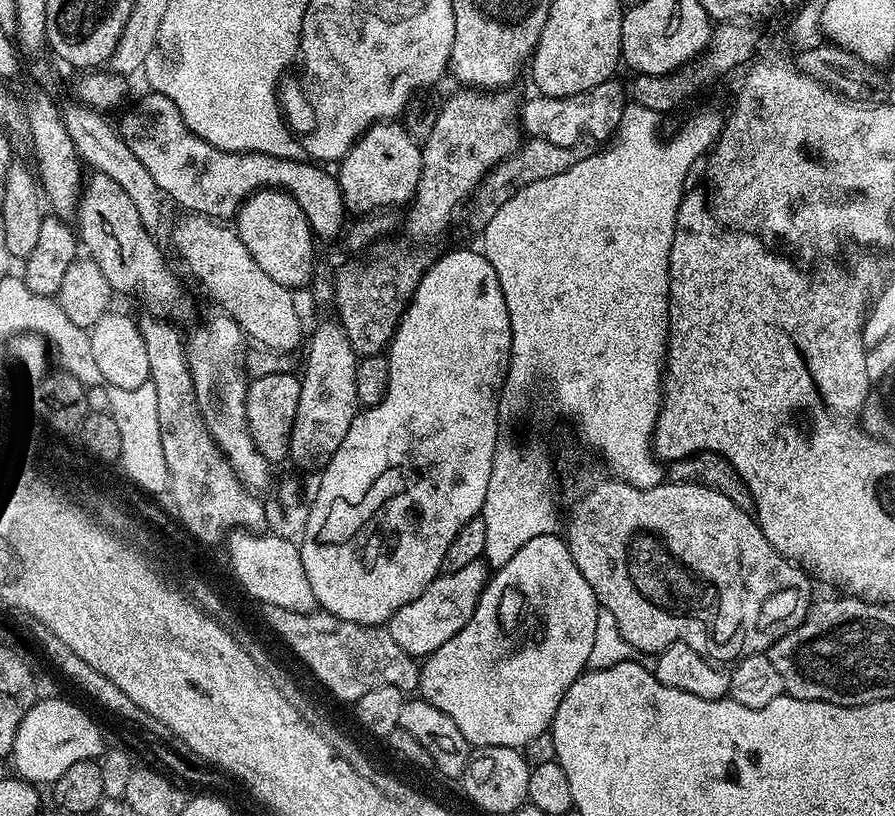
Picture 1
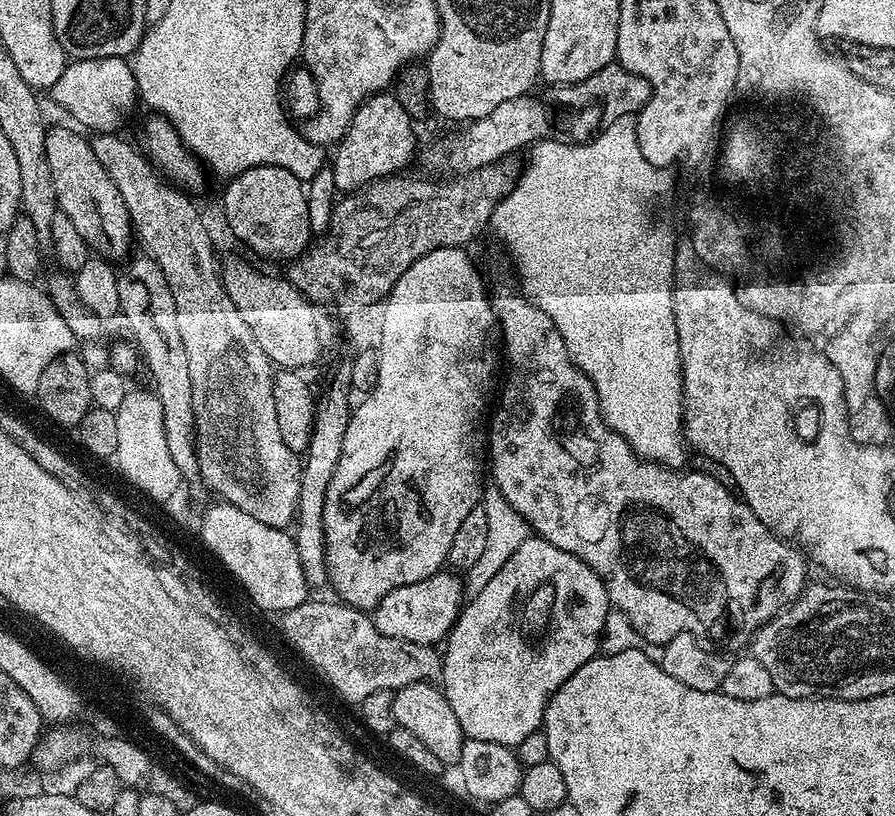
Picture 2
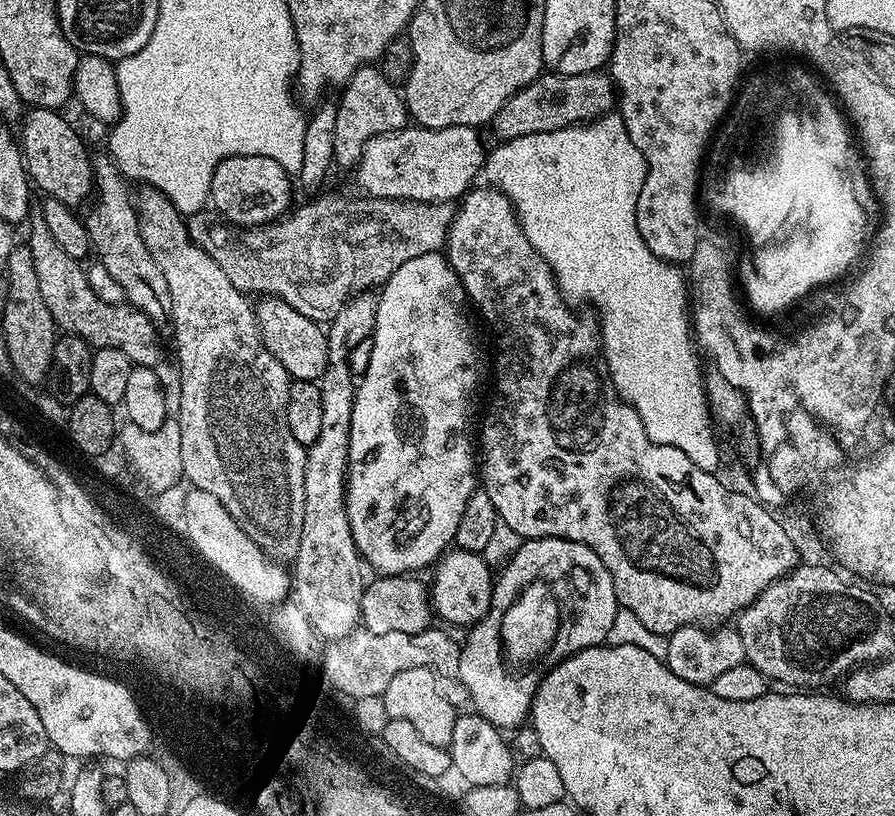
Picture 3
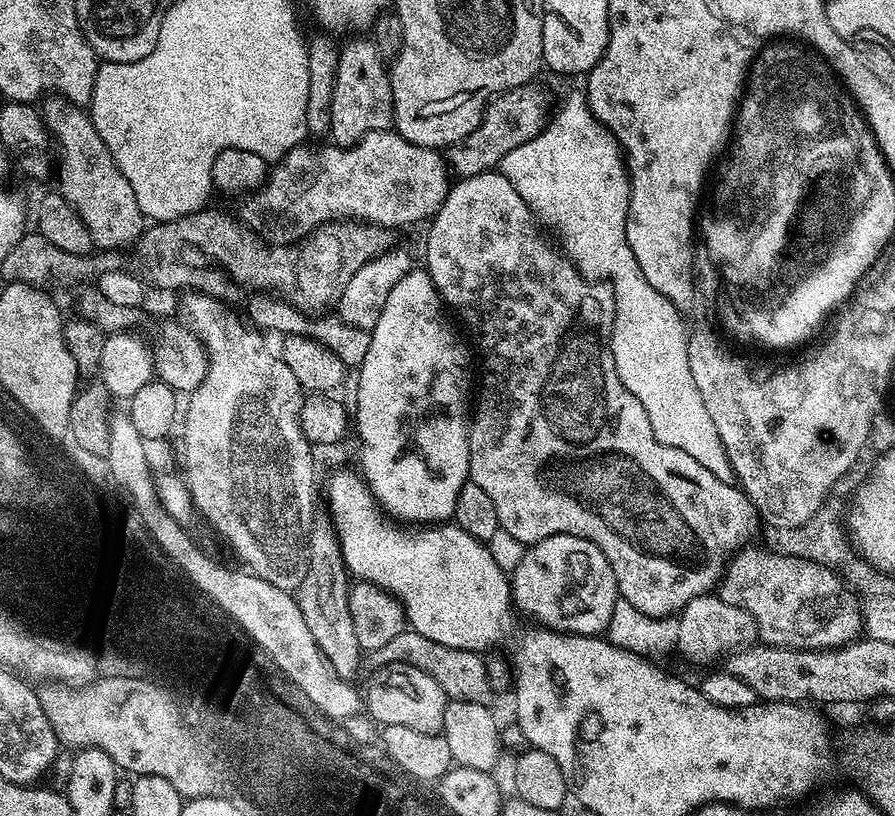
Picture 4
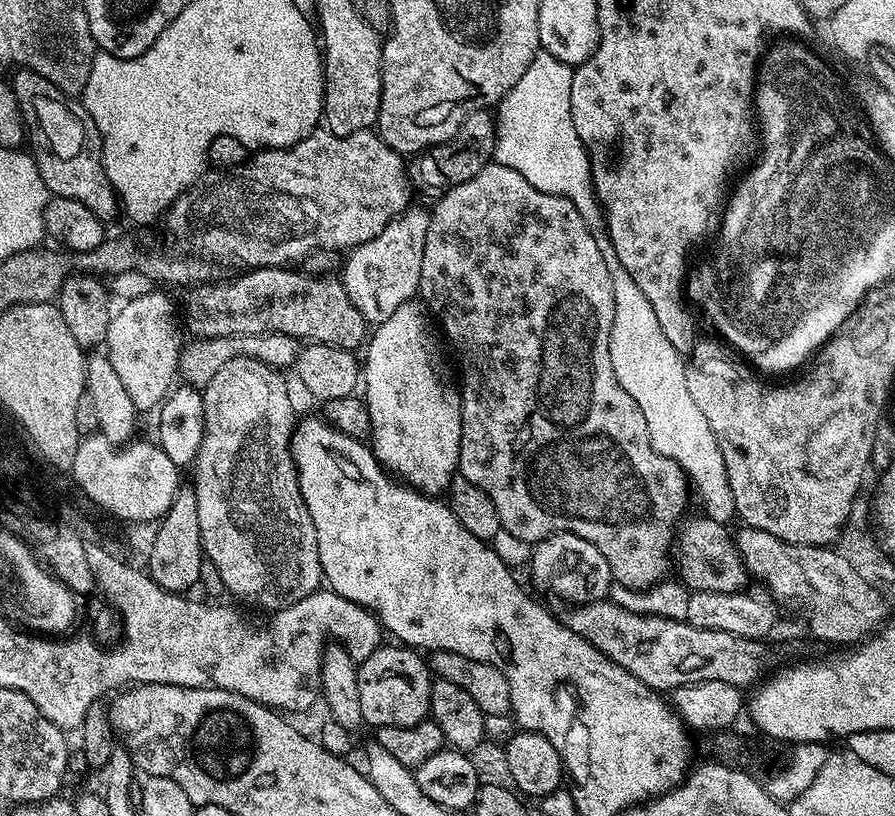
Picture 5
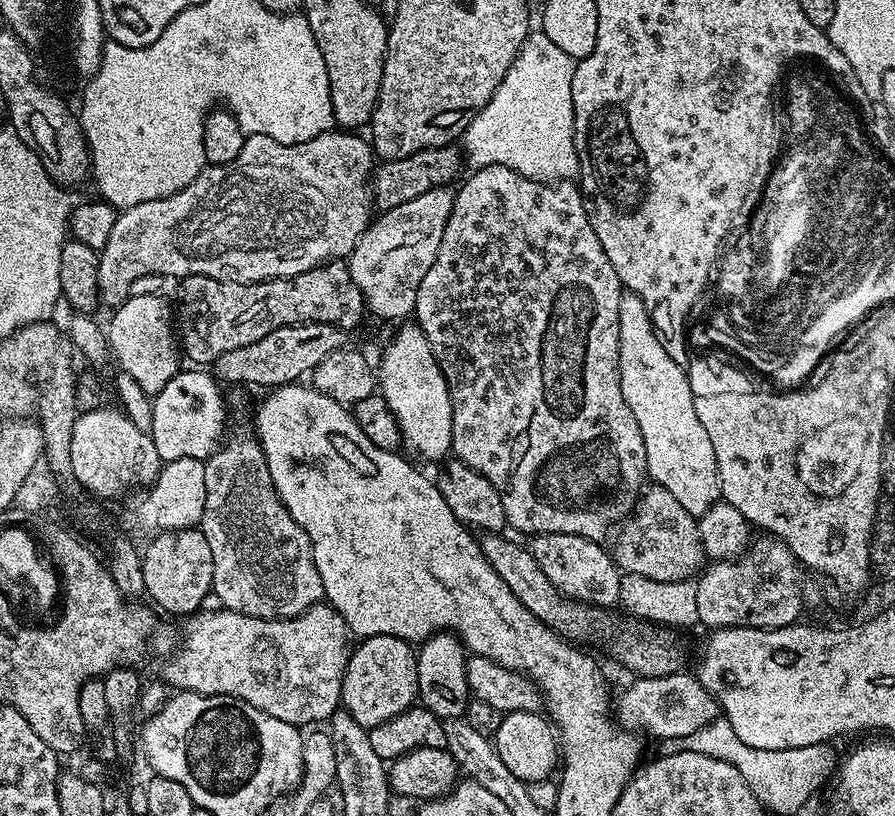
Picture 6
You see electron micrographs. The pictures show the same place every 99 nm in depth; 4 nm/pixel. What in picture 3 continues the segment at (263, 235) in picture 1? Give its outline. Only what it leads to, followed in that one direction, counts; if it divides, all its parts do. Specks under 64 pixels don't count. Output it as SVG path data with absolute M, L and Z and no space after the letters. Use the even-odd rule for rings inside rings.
M231 156L214 170L210 182L210 204L237 228L261 228L281 219L293 207L292 182L294 186L293 177L282 170L274 158Z

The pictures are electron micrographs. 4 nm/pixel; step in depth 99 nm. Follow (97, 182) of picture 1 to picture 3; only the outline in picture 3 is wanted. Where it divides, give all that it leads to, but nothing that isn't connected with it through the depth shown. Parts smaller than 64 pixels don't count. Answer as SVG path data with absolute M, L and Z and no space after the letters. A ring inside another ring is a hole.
M32 108L25 111L19 125L20 132L18 128L20 155L24 157L24 169L28 171L29 181L37 189L40 187L45 192L45 197L76 210L79 209L79 204L83 205L94 192L93 157L88 156L88 148L84 145L83 138L76 133L75 126L60 115L64 114L54 108Z

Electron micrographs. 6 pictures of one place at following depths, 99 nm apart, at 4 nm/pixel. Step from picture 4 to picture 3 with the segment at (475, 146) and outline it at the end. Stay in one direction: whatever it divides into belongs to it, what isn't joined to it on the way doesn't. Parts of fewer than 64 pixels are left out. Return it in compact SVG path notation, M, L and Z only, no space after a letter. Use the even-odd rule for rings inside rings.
M607 71L565 76L548 72L537 76L534 82L515 92L491 120L490 129L497 136L497 141L516 140L526 134L546 134L571 128L573 124L586 124L599 116L607 116L613 108L614 85Z

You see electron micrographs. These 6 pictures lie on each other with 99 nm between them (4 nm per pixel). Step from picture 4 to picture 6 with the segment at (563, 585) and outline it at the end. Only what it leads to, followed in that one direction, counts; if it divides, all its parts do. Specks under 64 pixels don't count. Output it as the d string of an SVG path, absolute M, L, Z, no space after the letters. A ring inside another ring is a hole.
M544 532L538 538L531 551L538 566L542 566L542 574L546 574L561 594L593 606L612 606L619 601L622 573L597 541L561 532Z

